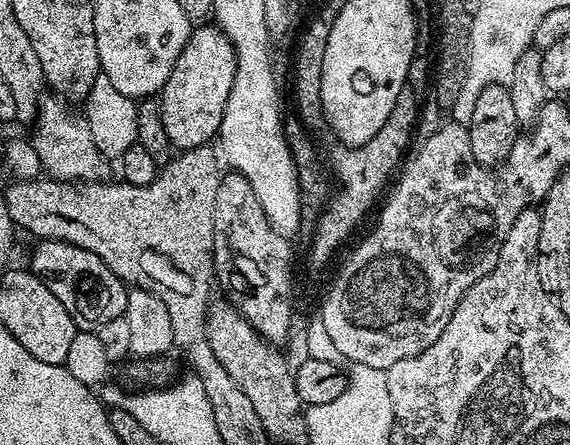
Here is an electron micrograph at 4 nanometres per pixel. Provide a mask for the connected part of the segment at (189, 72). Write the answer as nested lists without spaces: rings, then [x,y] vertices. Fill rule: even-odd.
[[[198,26],[191,31],[190,43],[186,45],[186,48],[180,54],[180,58],[176,62],[176,66],[172,66],[172,74],[168,74],[168,82],[163,86],[160,93],[160,103],[162,105],[162,117],[164,118],[164,130],[168,133],[171,145],[175,149],[185,150],[188,148],[201,148],[209,145],[219,135],[218,127],[221,125],[221,119],[224,118],[225,107],[228,103],[230,93],[232,93],[233,79],[236,78],[237,72],[237,54],[234,52],[232,42],[226,37],[225,33],[217,26],[211,26],[211,28],[202,28],[206,26]]]

